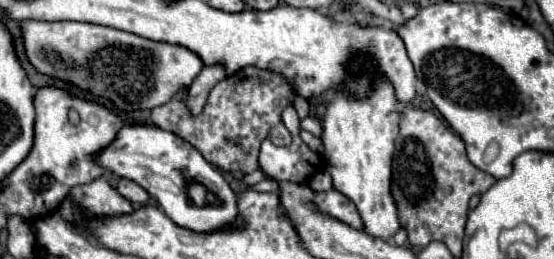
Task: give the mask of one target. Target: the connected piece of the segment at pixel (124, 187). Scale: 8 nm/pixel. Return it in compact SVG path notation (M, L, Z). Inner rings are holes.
M120 179L118 193L122 197L126 197L130 203L136 203L136 205L146 205L150 201L150 195L138 183L134 183L130 179Z

